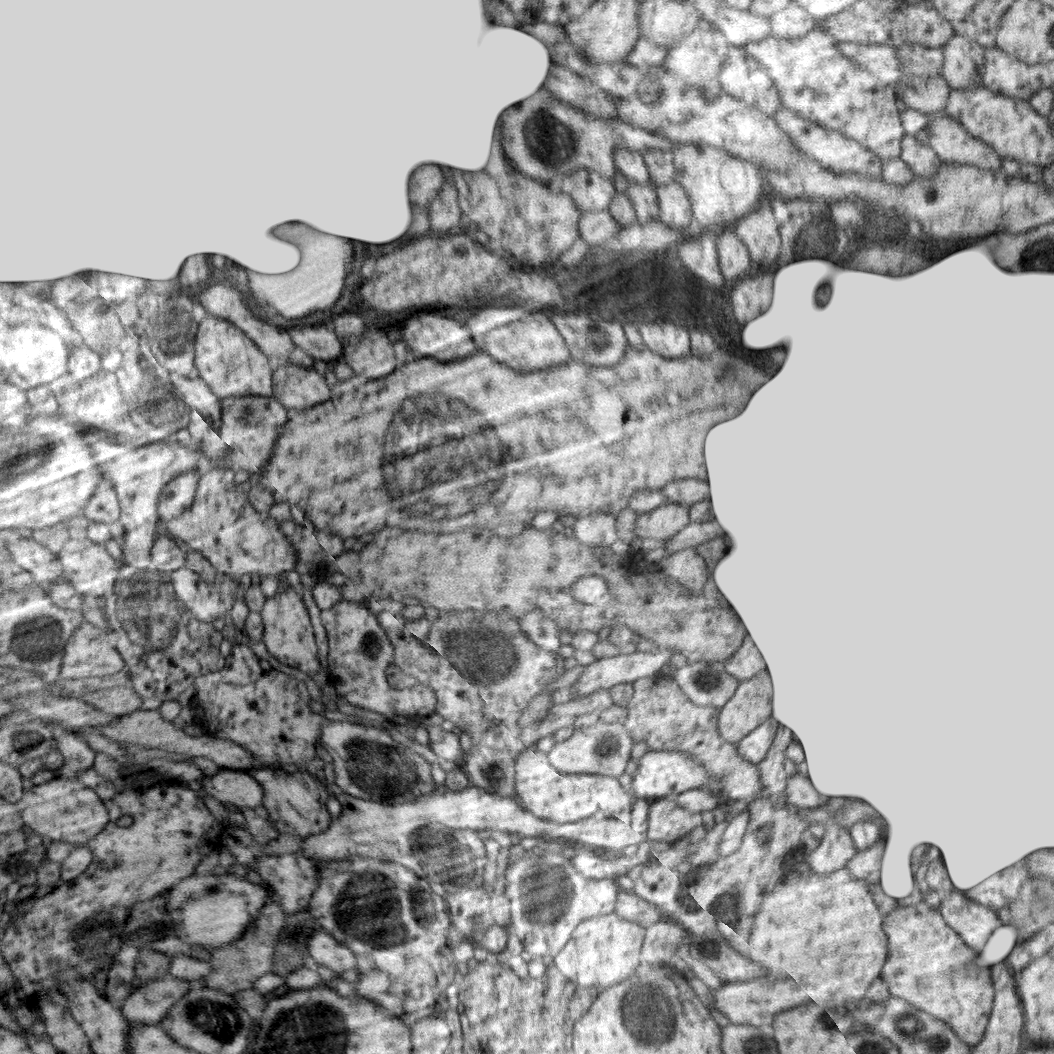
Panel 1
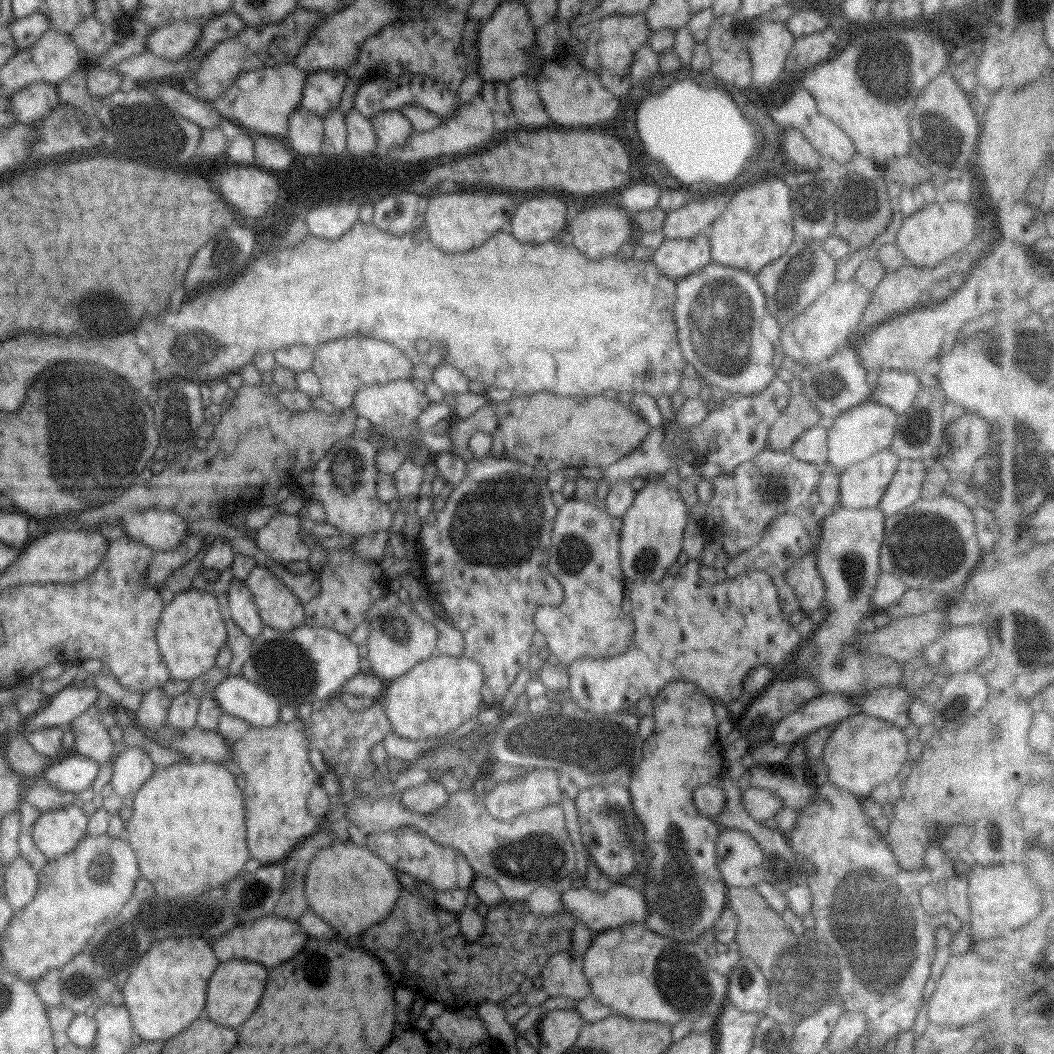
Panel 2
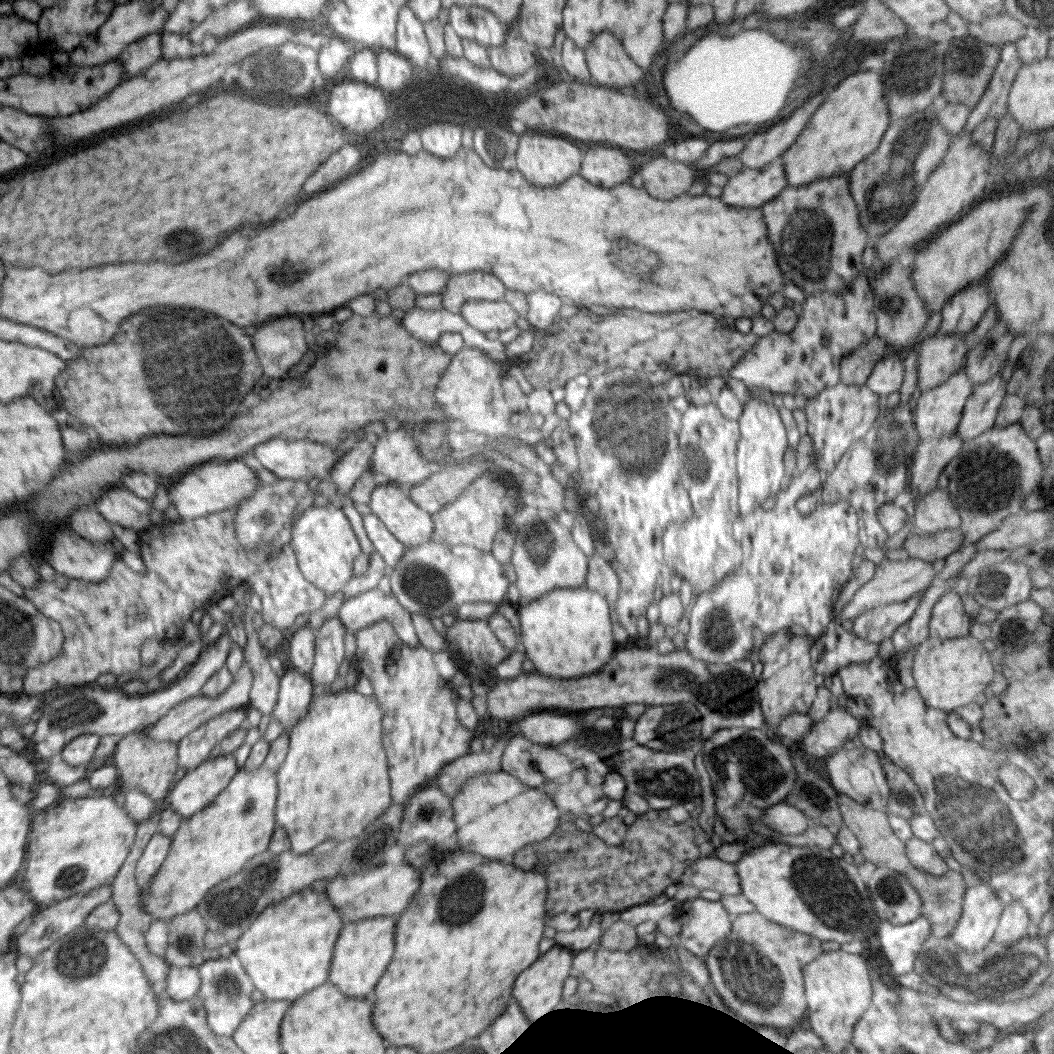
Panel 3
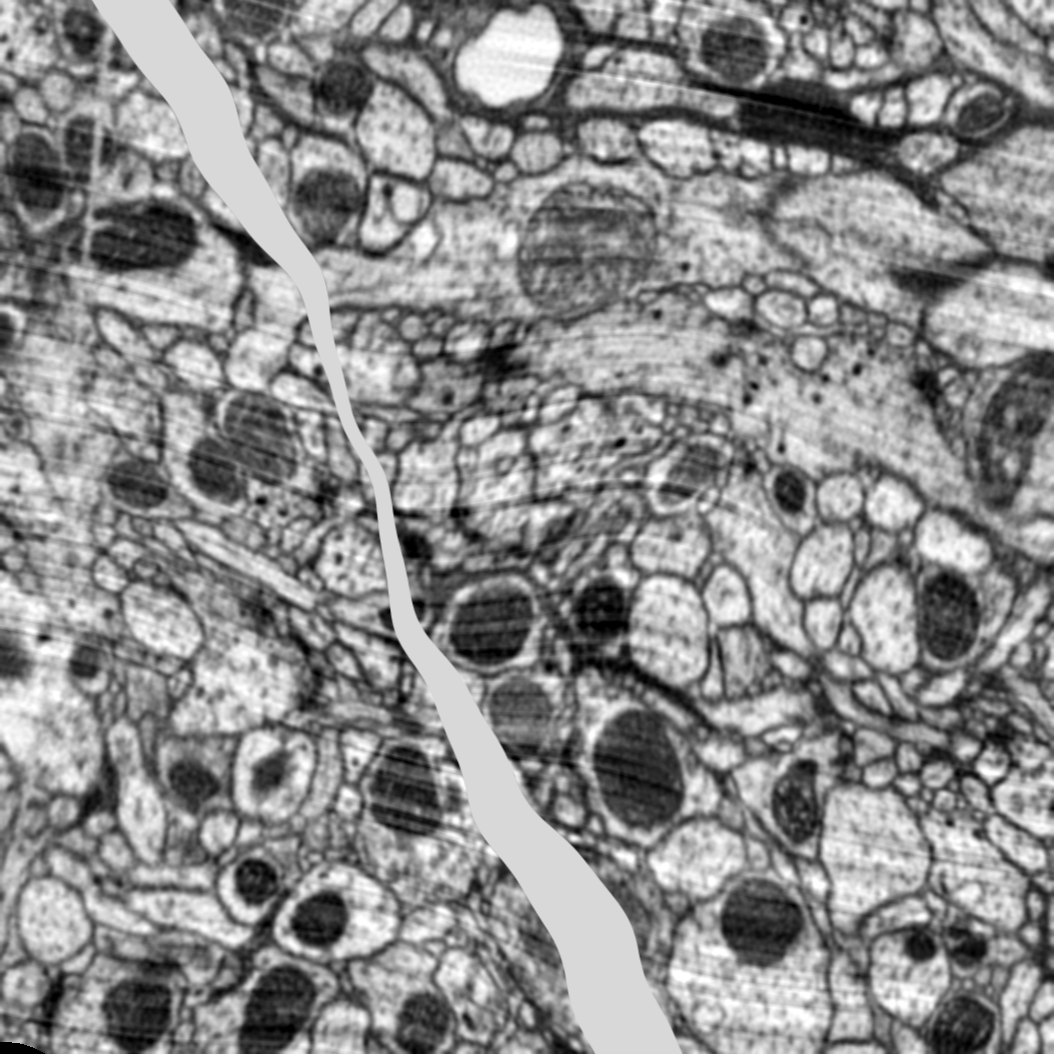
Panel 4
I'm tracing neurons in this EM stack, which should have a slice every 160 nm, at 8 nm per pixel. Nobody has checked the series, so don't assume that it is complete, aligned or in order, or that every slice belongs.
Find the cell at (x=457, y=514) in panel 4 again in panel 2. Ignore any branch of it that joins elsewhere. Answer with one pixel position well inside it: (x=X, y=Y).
(x=584, y=551)

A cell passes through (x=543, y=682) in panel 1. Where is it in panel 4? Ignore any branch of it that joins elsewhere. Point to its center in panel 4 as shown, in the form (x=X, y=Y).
(x=578, y=454)

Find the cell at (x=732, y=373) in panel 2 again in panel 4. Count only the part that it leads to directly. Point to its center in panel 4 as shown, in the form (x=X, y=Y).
(x=390, y=209)

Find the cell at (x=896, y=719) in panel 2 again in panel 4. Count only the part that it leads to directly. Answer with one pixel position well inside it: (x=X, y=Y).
(x=165, y=533)

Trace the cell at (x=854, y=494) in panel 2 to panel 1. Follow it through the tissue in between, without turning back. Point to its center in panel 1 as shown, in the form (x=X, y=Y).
(x=86, y=566)

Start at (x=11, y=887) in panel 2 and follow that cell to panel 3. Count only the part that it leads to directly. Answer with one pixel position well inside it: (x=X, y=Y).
(x=154, y=856)

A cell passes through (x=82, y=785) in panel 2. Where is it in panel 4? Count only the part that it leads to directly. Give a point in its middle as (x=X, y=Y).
(x=1045, y=796)

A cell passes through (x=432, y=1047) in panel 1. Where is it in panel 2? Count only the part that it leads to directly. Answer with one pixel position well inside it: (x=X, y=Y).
(x=563, y=977)

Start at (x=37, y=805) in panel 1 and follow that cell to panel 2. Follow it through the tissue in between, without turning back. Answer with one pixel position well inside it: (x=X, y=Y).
(x=863, y=752)

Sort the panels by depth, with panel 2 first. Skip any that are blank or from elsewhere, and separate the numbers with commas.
2, 3, 1, 4

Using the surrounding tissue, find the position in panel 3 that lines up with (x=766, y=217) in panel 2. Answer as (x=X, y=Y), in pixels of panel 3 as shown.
(x=848, y=123)

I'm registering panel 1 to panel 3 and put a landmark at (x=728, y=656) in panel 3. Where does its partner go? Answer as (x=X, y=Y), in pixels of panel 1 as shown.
(x=370, y=792)

